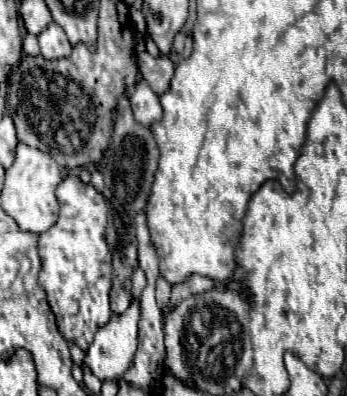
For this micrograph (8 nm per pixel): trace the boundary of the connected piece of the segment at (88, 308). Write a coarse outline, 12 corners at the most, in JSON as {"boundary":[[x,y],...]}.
{"boundary":[[75,174],[39,236],[61,336],[87,352],[111,318],[107,202]]}

